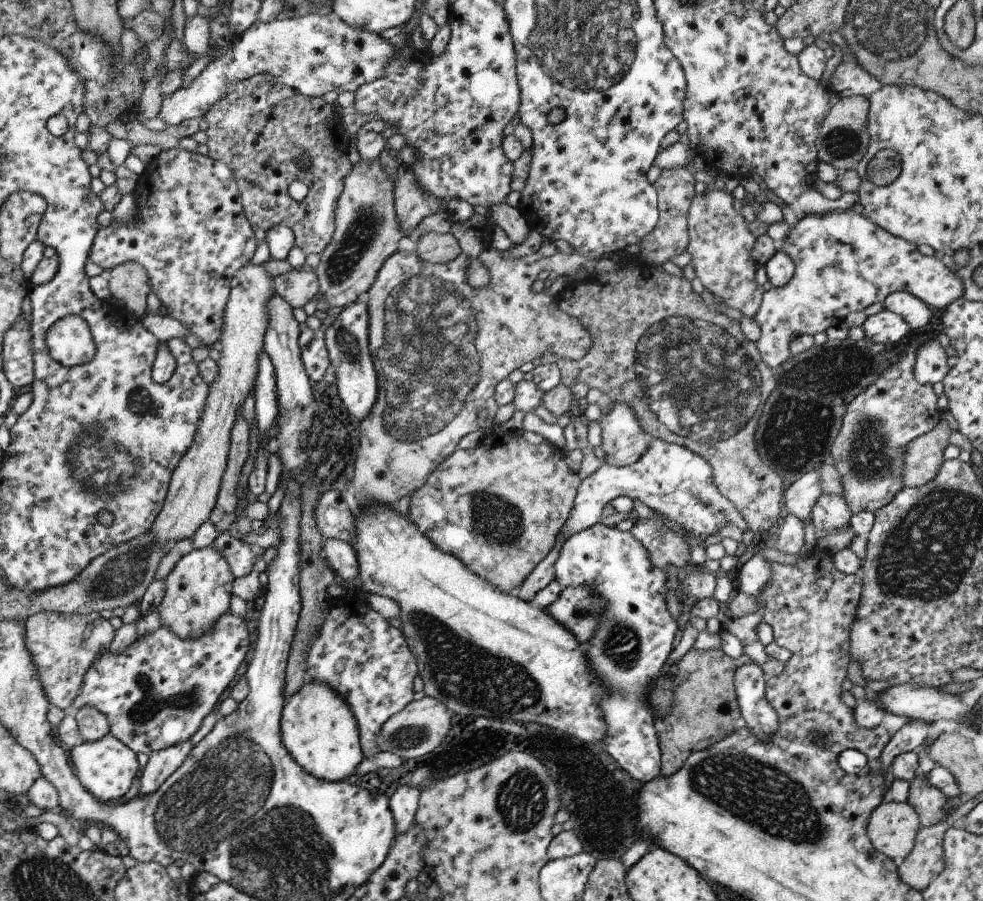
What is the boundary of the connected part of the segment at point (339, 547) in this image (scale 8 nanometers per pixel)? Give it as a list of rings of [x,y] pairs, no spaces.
[[[325,539],[322,542],[322,556],[335,572],[338,581],[350,582],[359,576],[359,562],[352,544],[338,539]]]

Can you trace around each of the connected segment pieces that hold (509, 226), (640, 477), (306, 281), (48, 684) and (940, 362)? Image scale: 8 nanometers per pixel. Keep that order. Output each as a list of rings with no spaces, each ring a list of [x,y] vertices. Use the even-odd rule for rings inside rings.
[[[504,200],[497,205],[492,205],[488,210],[490,218],[505,231],[513,242],[512,244],[523,244],[524,240],[529,236],[530,228],[526,219],[516,207],[508,205]]]
[[[653,437],[646,452],[634,464],[615,467],[604,463],[579,484],[573,509],[560,535],[568,538],[594,526],[604,506],[618,496],[628,496],[646,504],[672,528],[706,543],[714,541],[718,530],[728,524],[742,531],[748,528],[744,517],[715,485],[713,468],[703,456],[685,446]]]
[[[295,268],[283,275],[273,278],[273,286],[293,308],[310,304],[319,292],[317,274],[310,268]]]
[[[99,612],[77,615],[70,613],[33,614],[25,620],[25,645],[37,666],[37,675],[50,703],[69,713],[80,692],[82,678],[98,650],[108,649],[117,636],[108,619]]]
[[[928,339],[916,350],[914,374],[920,384],[941,385],[941,380],[948,374],[948,355],[937,339]]]

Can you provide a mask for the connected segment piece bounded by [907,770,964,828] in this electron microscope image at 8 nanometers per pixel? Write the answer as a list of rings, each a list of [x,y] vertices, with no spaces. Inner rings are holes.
[[[920,770],[910,784],[907,801],[918,813],[922,828],[937,825],[964,801],[962,797],[954,797],[952,803],[948,805],[945,794],[941,790],[931,787],[927,783],[926,775]]]

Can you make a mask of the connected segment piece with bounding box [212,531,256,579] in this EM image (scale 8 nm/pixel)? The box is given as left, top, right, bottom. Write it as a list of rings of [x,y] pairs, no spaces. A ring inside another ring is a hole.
[[[231,531],[220,533],[212,546],[216,547],[224,555],[224,558],[228,560],[236,579],[246,576],[253,569],[256,555],[252,551],[251,546],[241,541]]]

